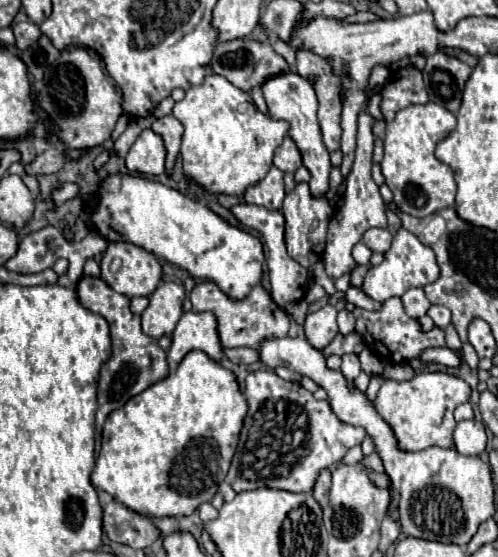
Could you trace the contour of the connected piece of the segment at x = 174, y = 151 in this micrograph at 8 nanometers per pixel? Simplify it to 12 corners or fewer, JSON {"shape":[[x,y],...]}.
{"shape":[[172,117],[154,119],[152,131],[164,139],[166,173],[180,151],[182,125]]}

